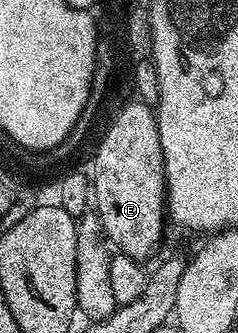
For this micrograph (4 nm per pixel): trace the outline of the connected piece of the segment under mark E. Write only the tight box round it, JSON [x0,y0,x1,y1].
[91,99,167,263]

